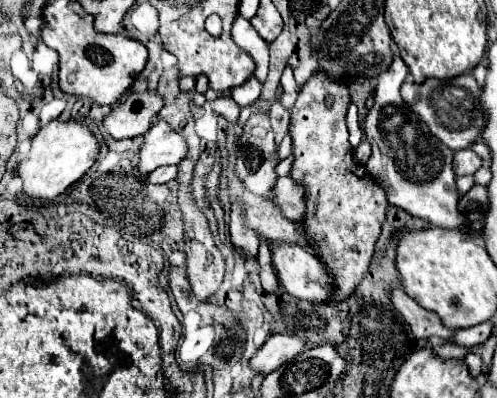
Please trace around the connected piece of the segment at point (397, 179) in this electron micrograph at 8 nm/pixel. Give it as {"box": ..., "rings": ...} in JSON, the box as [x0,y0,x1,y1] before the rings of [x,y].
{"box":[365,54,469,230],"rings":[[[395,54],[389,70],[377,76],[377,96],[375,106],[365,118],[365,136],[371,144],[371,158],[367,162],[367,172],[373,180],[387,192],[389,204],[407,210],[411,216],[429,220],[437,228],[447,230],[467,230],[469,220],[459,212],[459,190],[453,176],[453,150],[449,150],[441,140],[429,134],[425,122],[409,110],[403,102],[399,88],[407,76],[405,62]]]}

